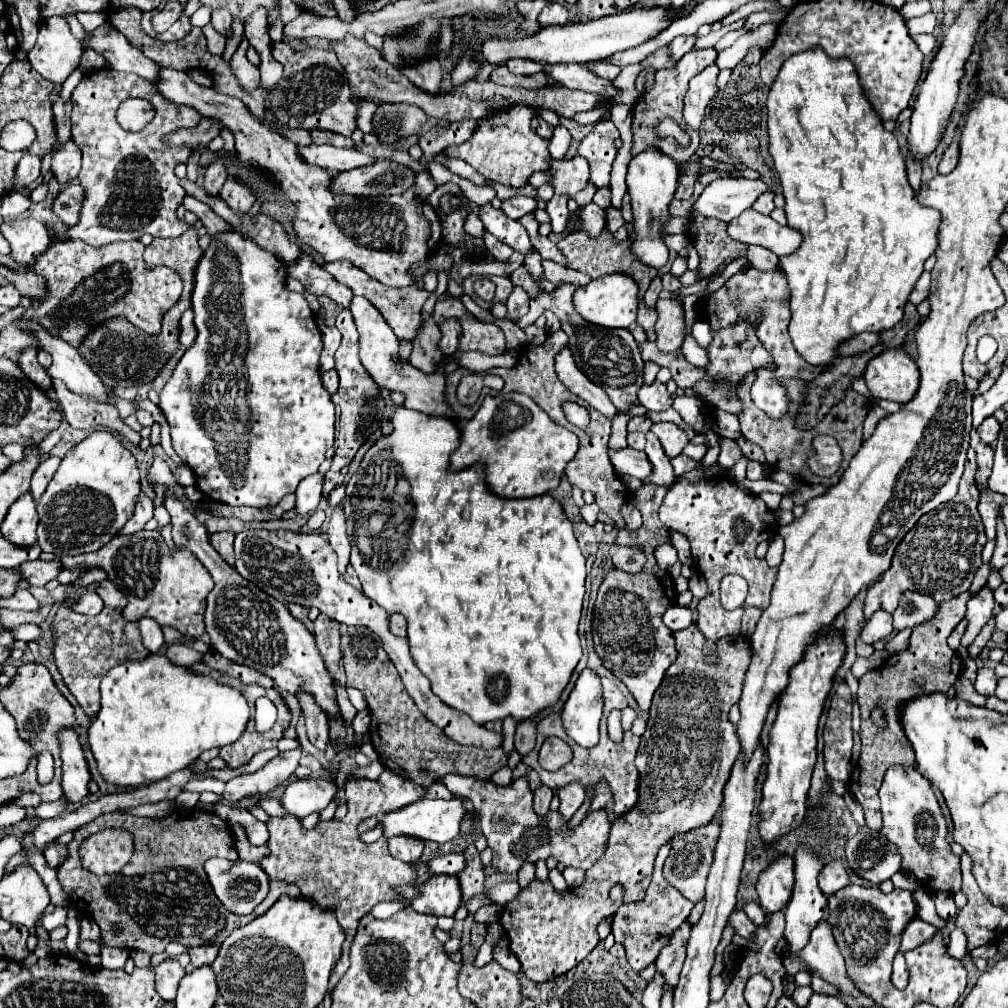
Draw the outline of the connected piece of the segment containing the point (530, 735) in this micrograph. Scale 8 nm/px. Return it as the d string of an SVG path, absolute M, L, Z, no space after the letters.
M531 719L529 721L521 721L517 725L517 733L515 733L515 751L523 757L533 747L535 747L535 723Z

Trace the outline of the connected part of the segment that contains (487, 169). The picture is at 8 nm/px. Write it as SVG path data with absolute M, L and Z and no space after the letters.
M519 105L505 109L501 113L493 113L487 119L481 121L481 127L471 135L469 141L461 145L451 145L445 149L449 157L463 159L469 163L473 169L477 169L485 179L497 181L507 187L523 187L527 185L527 179L535 171L545 171L551 165L551 155L549 155L549 141L541 139L531 131L531 121L537 115L533 109Z

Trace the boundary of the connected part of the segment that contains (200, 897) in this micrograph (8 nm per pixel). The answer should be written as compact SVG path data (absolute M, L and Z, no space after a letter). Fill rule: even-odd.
M175 809L165 819L147 819L115 811L101 815L97 821L75 831L73 841L69 843L69 855L65 863L57 869L57 873L59 883L67 893L69 907L81 913L91 913L91 917L101 929L103 945L121 947L129 951L133 947L135 951L145 951L149 955L161 953L171 941L181 943L185 947L221 945L233 929L243 927L245 923L263 915L281 895L301 895L297 885L291 885L287 881L271 881L269 895L251 915L233 915L215 897L203 871L203 863L215 855L221 855L225 859L237 859L231 827L213 813L199 809ZM109 827L127 829L135 837L135 853L119 873L109 877L97 877L81 867L79 845L89 835ZM113 923L123 923L123 931L119 935L111 933Z

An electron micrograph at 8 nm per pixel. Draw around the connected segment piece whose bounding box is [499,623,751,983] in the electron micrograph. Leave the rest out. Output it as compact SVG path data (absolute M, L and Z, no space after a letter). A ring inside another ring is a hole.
M689 625L683 631L673 633L675 635L675 647L677 647L677 659L675 663L667 669L663 683L655 691L651 711L649 711L649 721L647 721L647 731L641 737L641 745L637 751L635 765L639 769L639 801L637 805L625 813L623 817L615 819L609 831L609 843L607 849L601 857L601 861L595 861L591 869L585 871L585 881L579 887L571 887L563 893L557 893L553 889L551 881L535 881L521 889L517 899L505 905L499 923L505 929L509 937L509 949L517 953L521 961L521 971L535 983L549 981L557 975L567 973L573 969L579 961L583 961L597 945L595 939L595 927L597 923L613 915L619 909L621 903L633 903L633 901L643 901L645 891L651 883L651 873L653 873L653 861L657 855L657 849L671 841L673 837L687 833L689 829L701 827L713 819L713 815L719 811L723 803L723 787L729 781L731 767L739 755L739 739L735 733L735 725L729 723L727 713L729 709L739 701L741 697L741 687L743 687L743 677L745 669L749 667L751 661L751 645L749 639L743 635L731 635L723 637L717 643L719 651L719 663L717 665L701 665L703 659L703 635L697 629L697 625ZM621 885L625 895L621 901L613 901L609 897L611 887Z

